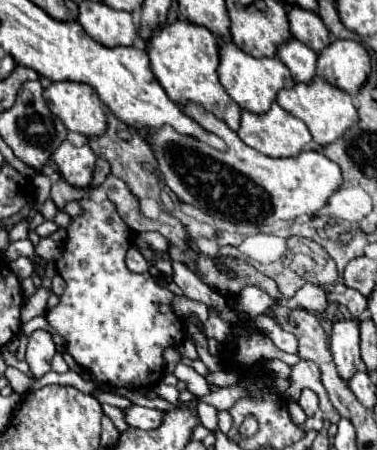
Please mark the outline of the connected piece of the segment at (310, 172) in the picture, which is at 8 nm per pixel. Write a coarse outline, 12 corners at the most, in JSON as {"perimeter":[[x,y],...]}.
{"perimeter":[[200,105],[218,151],[150,133],[178,199],[262,229],[314,217],[342,185],[318,151],[272,159]]}

